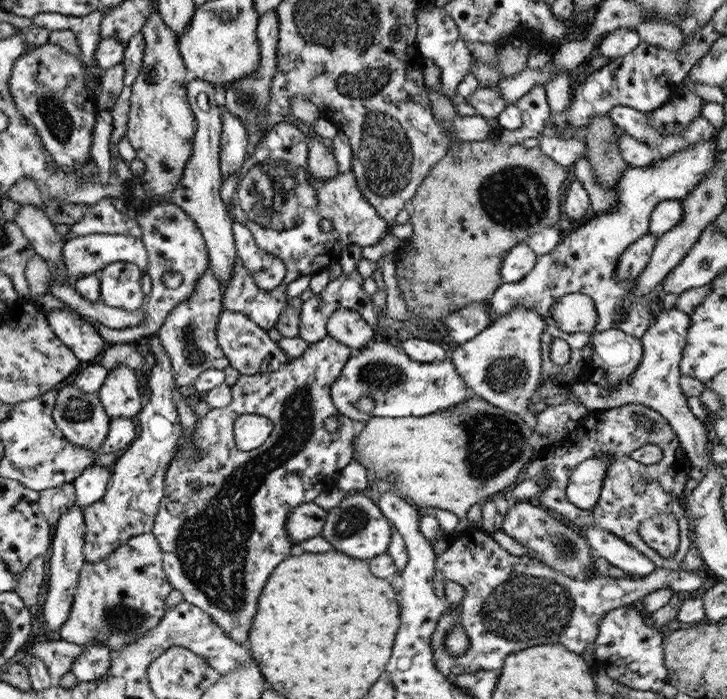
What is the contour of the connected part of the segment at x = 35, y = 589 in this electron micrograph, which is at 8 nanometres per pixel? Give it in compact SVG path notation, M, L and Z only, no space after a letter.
M47 554L36 557L20 573L20 576L16 577L17 582L14 591L27 607L38 604L38 600L40 600L40 586L44 580L47 561Z

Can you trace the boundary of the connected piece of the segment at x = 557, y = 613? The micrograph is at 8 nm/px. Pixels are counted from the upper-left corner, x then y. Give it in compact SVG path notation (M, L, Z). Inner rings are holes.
M473 525L458 535L454 531L446 539L448 549L436 556L434 592L442 599L446 594L444 582L448 580L460 584L465 592L456 609L448 607L440 615L430 638L434 666L448 680L482 669L500 669L508 654L544 643L560 643L570 652L580 655L595 642L602 618L612 609L628 607L662 587L670 587L673 592L690 592L704 584L704 568L680 572L657 568L639 578L593 575L584 581L574 580L528 556L512 556L499 546L492 535ZM454 626L462 626L470 640L462 655L450 655L444 645Z

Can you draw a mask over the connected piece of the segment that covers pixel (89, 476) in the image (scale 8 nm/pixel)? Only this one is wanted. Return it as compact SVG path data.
M104 463L101 465L90 464L90 466L84 469L84 472L73 480L76 504L80 507L80 510L84 510L85 507L98 502L108 490L110 479L113 474L106 468Z

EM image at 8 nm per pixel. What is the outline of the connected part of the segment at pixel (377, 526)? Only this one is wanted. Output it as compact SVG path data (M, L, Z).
M353 492L347 494L338 506L327 511L321 535L330 541L334 551L368 560L387 552L392 540L392 524L368 496L362 492Z

